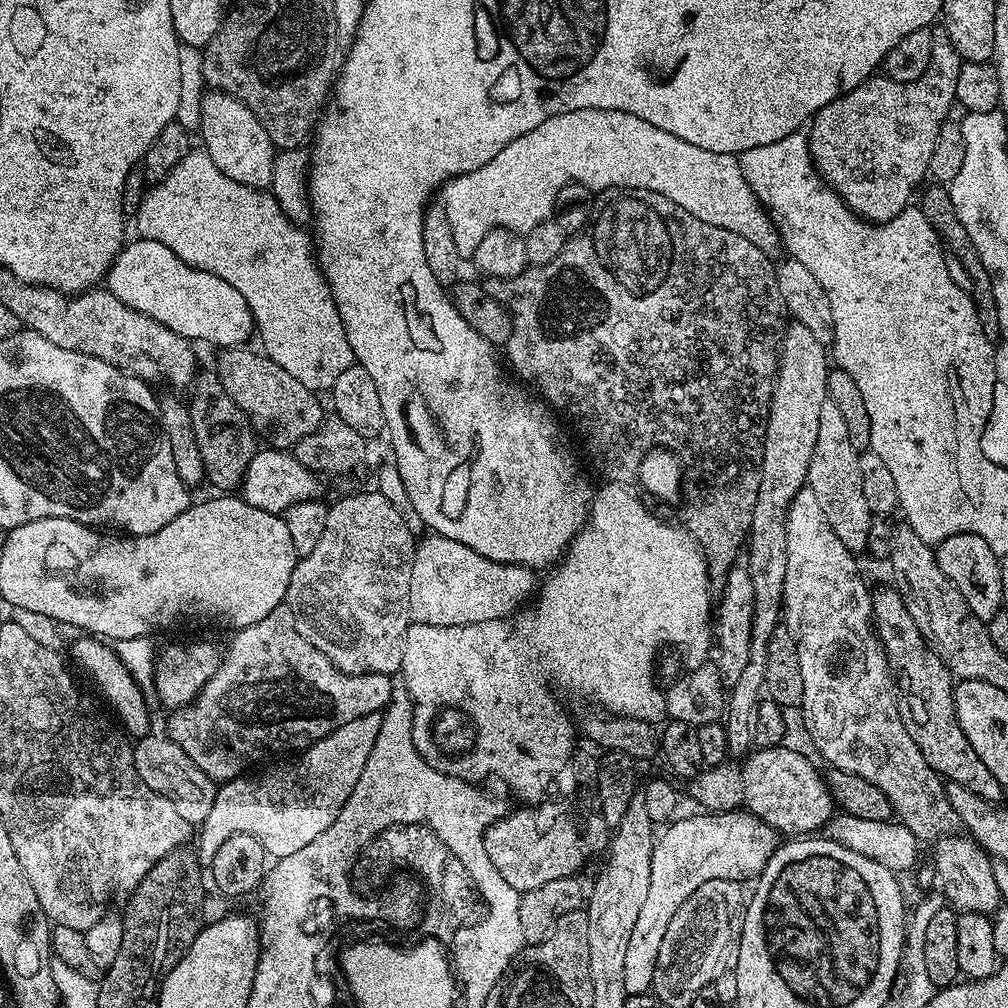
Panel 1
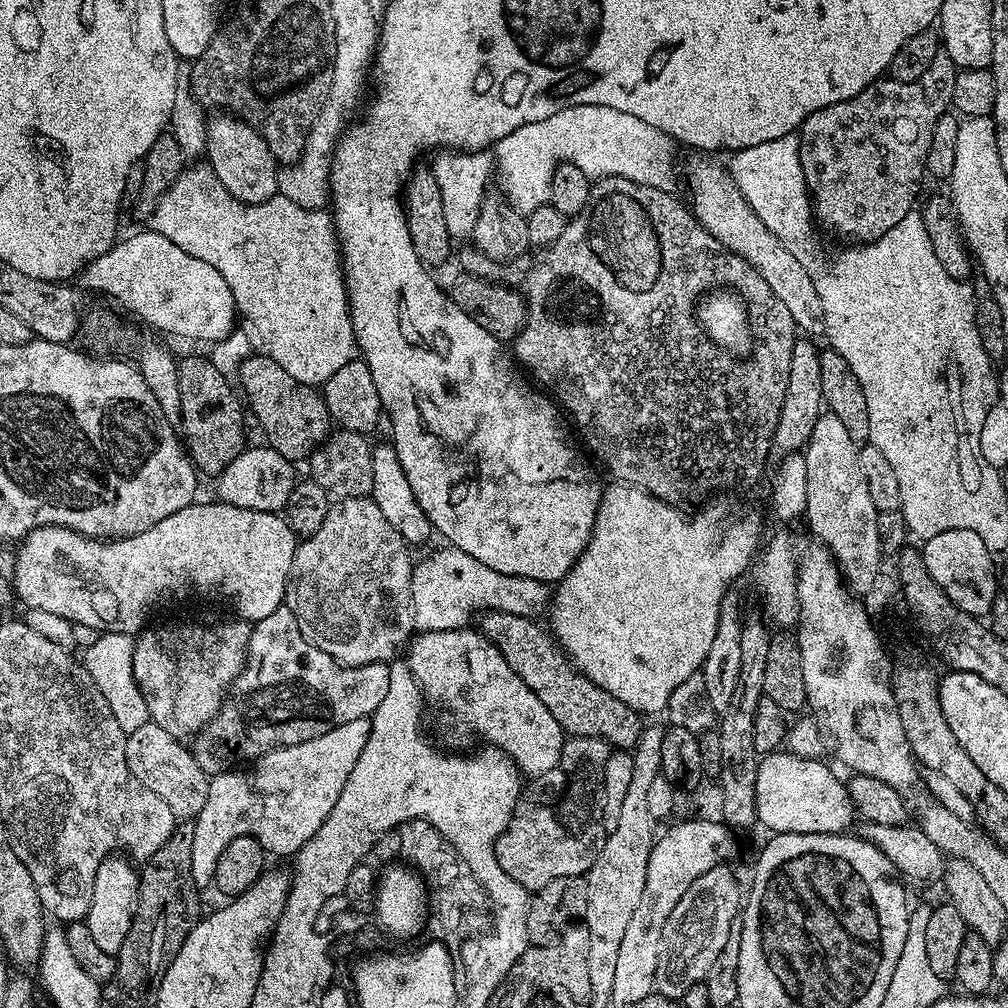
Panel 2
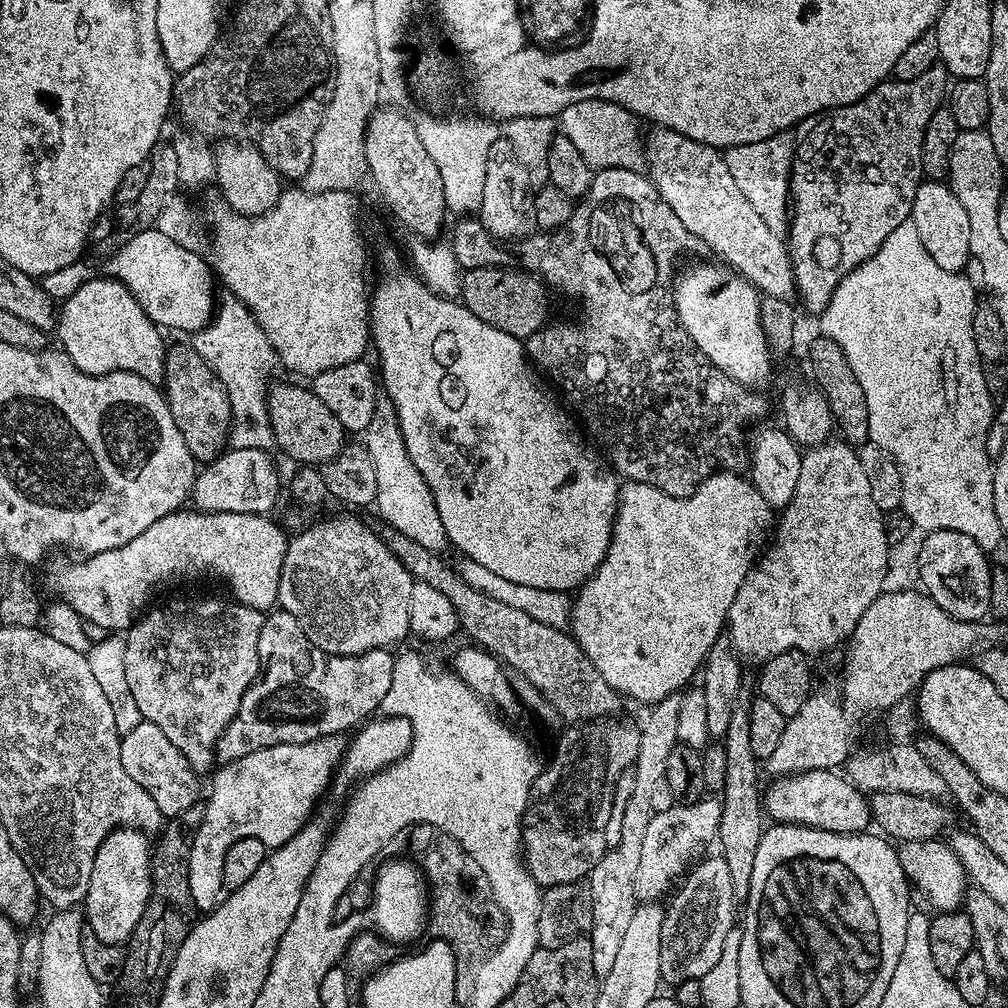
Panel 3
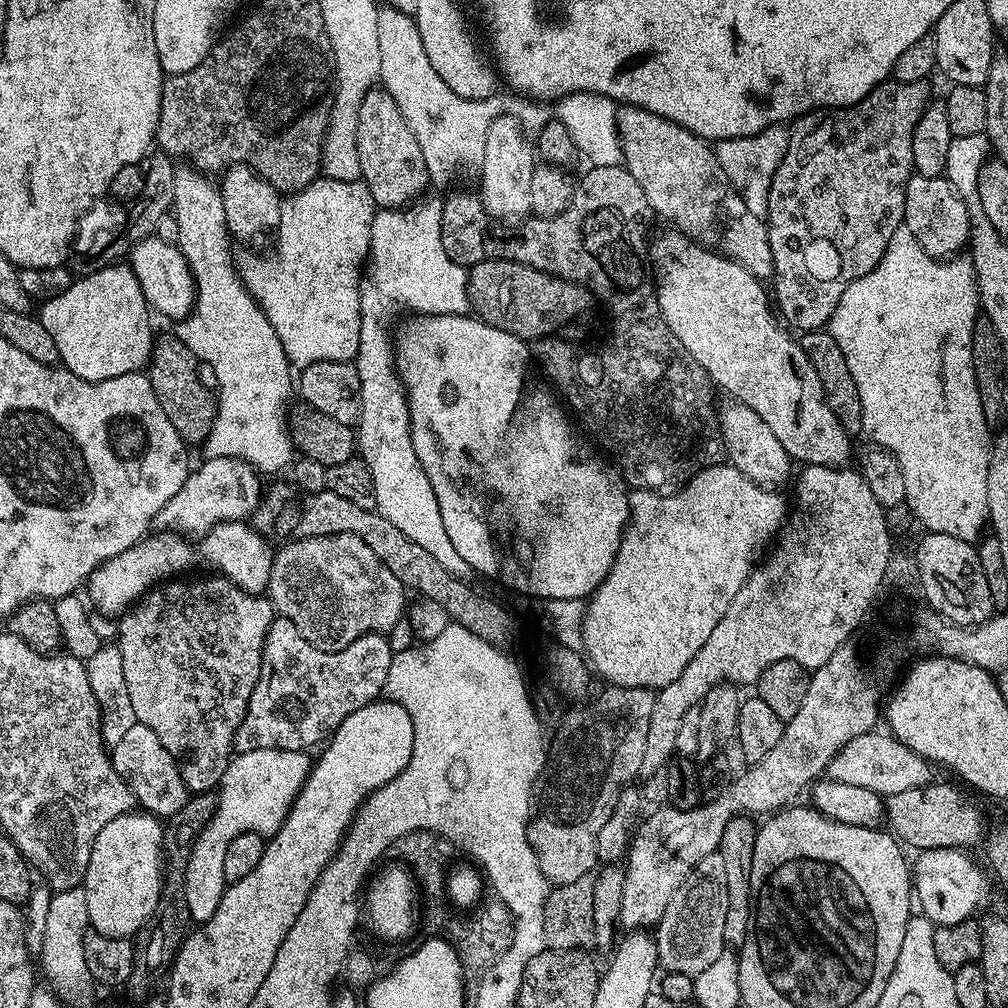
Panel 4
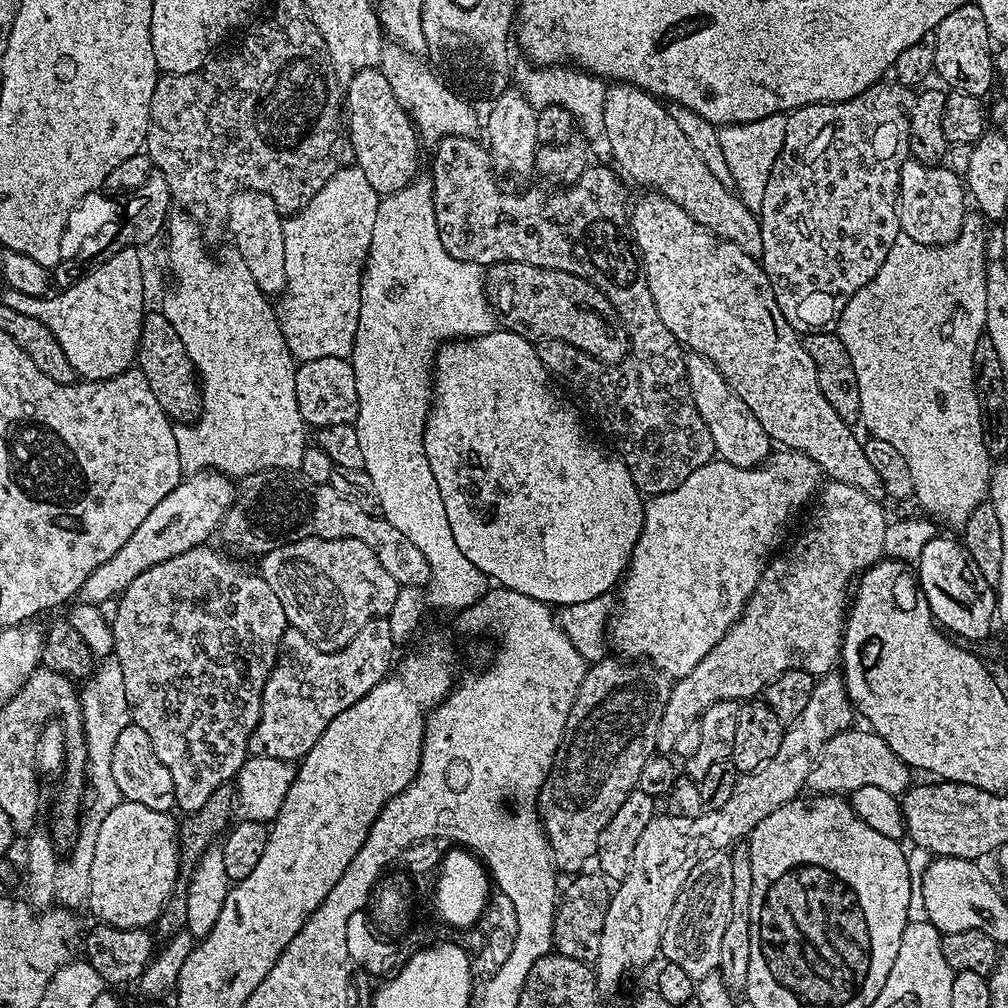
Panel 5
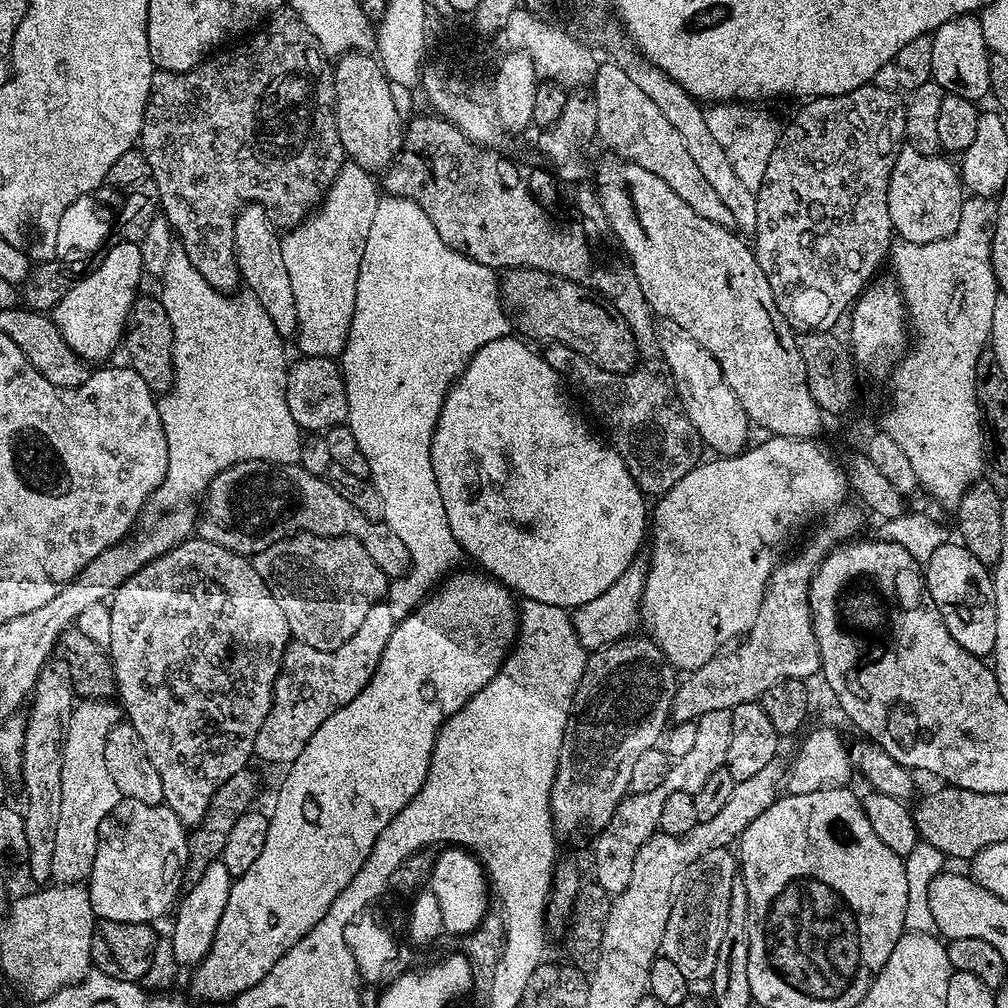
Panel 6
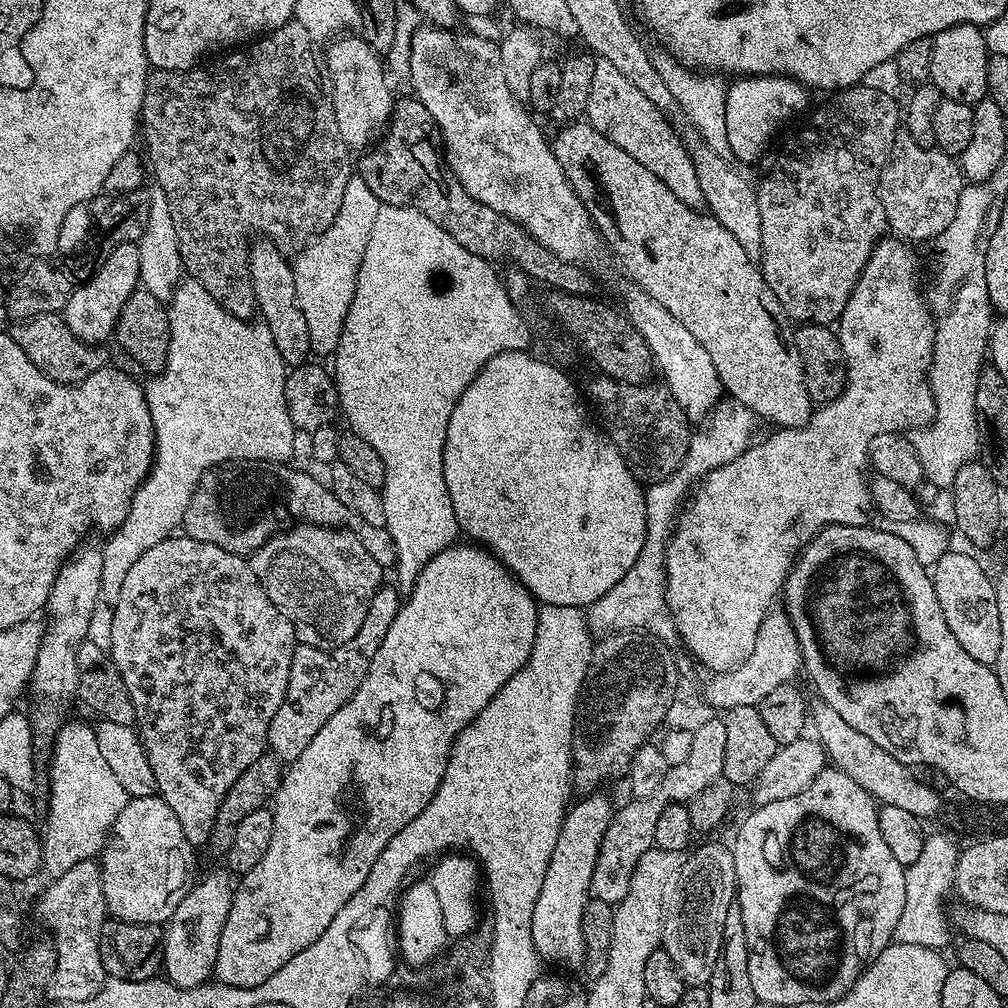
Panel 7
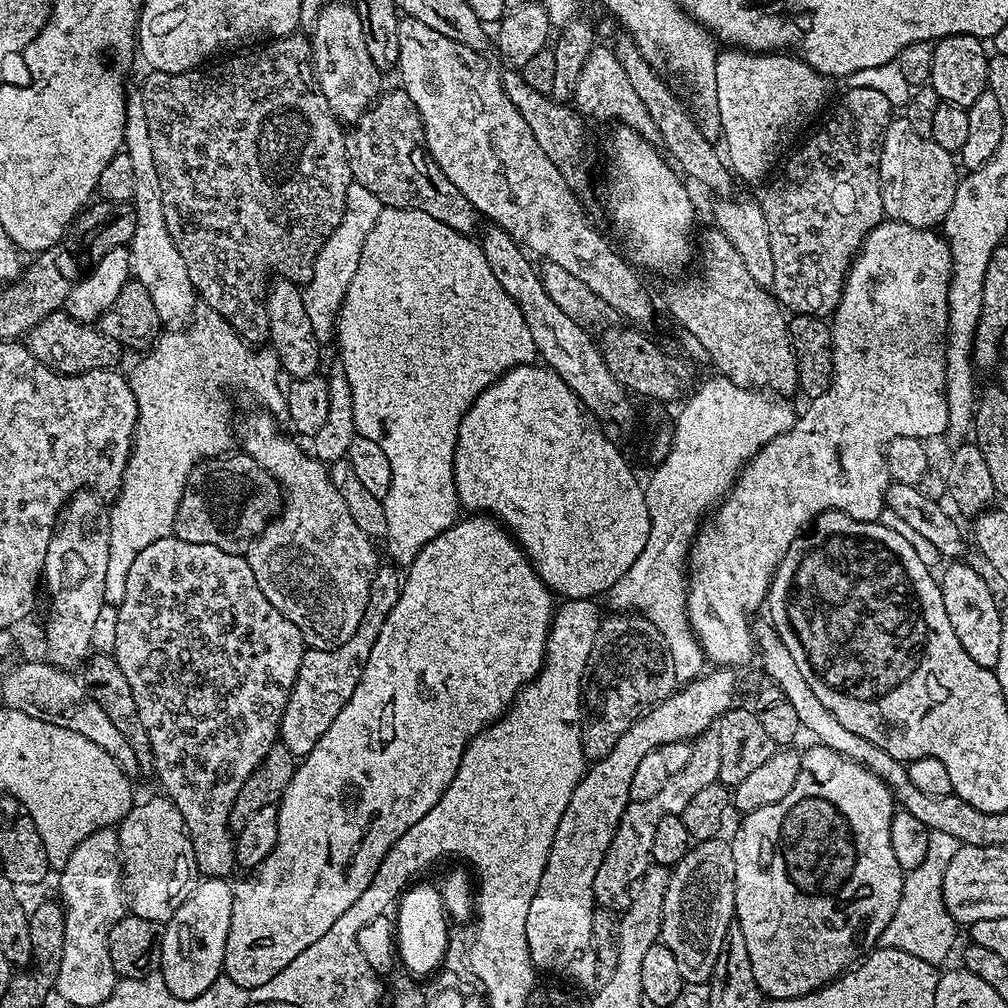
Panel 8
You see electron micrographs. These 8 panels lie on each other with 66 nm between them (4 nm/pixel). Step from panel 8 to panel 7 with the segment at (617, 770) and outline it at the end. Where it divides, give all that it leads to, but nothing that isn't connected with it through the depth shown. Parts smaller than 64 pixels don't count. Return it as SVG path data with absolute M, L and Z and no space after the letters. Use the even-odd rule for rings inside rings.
M597 790L591 794L584 794L579 797L580 801L573 803L571 807L564 813L564 821L558 830L558 842L554 842L554 854L550 854L550 866L546 866L546 878L542 878L542 890L538 890L538 902L534 902L534 914L532 915L531 934L534 942L534 950L537 956L545 965L548 964L576 964L576 966L584 963L584 939L582 938L582 914L584 907L588 904L590 893L592 891L592 879L594 878L594 862L598 862L598 850L602 846L602 838L606 834L606 826L610 826L612 821L612 813L614 811L614 803L608 796L603 796L603 791Z

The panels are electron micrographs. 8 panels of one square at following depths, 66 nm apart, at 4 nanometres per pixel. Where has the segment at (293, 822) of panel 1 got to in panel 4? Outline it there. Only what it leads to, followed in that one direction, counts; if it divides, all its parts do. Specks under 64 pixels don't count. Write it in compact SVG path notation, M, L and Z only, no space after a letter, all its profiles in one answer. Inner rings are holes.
M250 750L236 752L222 774L216 792L216 809L198 834L186 866L184 897L189 917L197 925L214 918L218 902L225 890L222 865L226 859L226 846L238 838L238 834L253 832L270 838L286 822L294 802L300 796L313 761L307 751L298 750Z

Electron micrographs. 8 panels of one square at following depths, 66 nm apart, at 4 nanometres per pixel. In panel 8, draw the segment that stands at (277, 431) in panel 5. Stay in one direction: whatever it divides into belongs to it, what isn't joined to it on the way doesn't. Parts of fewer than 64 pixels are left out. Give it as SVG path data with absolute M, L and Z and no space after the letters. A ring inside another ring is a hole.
M211 306L197 307L192 323L187 325L183 330L172 330L167 334L161 335L160 339L152 345L151 349L145 351L139 357L140 360L136 364L136 369L130 372L130 383L134 392L134 398L138 404L138 422L136 423L136 436L132 440L132 453L128 459L128 465L124 471L124 481L120 484L120 490L115 497L114 503L111 505L109 518L110 522L110 558L107 559L106 588L105 600L106 604L120 605L122 598L126 598L126 578L130 575L130 565L134 563L134 558L138 558L138 554L142 554L142 550L146 550L146 546L150 546L150 542L158 542L158 538L166 538L172 535L172 527L174 526L174 518L178 510L178 502L184 493L184 487L188 481L190 470L202 460L211 460L214 456L222 456L231 453L234 448L234 416L232 420L232 404L228 401L228 392L249 392L254 399L257 400L259 407L266 410L269 414L277 418L284 418L288 415L288 401L286 399L285 389L280 388L280 376L282 377L282 369L275 352L268 346L253 346L243 336L236 333L230 326L230 322L226 322L226 318L222 318L222 314L218 314Z

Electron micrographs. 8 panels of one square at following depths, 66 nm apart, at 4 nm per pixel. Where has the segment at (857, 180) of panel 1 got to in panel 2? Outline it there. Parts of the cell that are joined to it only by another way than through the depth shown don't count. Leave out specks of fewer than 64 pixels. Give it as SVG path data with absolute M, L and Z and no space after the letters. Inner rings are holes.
M941 50L934 58L934 62L930 62L930 70L926 70L926 74L922 74L922 78L918 78L914 82L898 82L891 78L881 78L873 82L870 86L866 86L862 90L862 94L858 94L846 102L838 102L837 104L826 106L822 110L810 114L810 118L804 120L798 129L800 138L800 165L802 166L804 181L808 187L808 195L812 197L815 219L821 225L824 223L830 231L837 232L840 236L845 236L848 242L867 242L882 238L882 234L886 234L886 230L894 230L894 226L898 226L898 222L902 222L902 218L906 218L906 214L914 211L917 207L916 195L920 192L920 183L926 180L924 163L930 150L930 138L934 134L934 126L938 122L938 118L945 115L952 108L954 78L957 71L955 62Z

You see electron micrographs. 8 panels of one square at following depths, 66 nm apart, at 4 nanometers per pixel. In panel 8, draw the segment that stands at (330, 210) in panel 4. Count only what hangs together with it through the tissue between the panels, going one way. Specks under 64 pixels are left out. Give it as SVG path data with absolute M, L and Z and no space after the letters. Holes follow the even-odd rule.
M352 183L346 190L346 210L342 214L342 222L324 240L322 250L318 250L318 258L312 267L312 276L303 285L306 314L310 318L310 326L314 326L314 334L321 342L333 339L336 331L336 318L340 315L340 307L346 298L346 290L350 290L350 281L358 270L358 258L362 258L362 246L366 246L366 238L370 230L374 230L374 222L378 222L378 214L382 205L366 186Z

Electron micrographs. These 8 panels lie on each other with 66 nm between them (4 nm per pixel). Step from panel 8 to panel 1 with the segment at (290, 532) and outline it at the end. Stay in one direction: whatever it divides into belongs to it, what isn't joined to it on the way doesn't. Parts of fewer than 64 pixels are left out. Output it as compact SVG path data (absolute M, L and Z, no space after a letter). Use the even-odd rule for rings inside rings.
M369 490L369 492L356 492L353 496L344 496L336 505L333 503L326 514L326 526L318 538L318 546L314 546L314 550L310 550L310 554L297 559L294 574L290 574L290 586L286 597L286 602L294 614L294 626L298 626L298 634L302 634L302 638L306 638L306 642L310 642L310 646L317 648L340 672L351 676L386 674L390 677L395 677L400 672L404 635L408 625L413 623L410 614L410 570L417 543L417 537L408 528L405 513L401 509L395 508L386 498L382 498L380 492Z

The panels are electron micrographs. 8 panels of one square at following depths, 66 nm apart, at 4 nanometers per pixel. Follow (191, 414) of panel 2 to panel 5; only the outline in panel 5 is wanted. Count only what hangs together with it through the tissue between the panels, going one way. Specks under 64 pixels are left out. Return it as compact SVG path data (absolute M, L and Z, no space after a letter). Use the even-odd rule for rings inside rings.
M149 311L140 328L140 345L136 351L135 363L138 370L150 382L150 390L154 390L154 398L158 398L158 406L173 422L192 422L202 412L202 389L198 383L196 367L186 354L186 346L182 346L182 338L178 338L178 330L170 326L163 311Z

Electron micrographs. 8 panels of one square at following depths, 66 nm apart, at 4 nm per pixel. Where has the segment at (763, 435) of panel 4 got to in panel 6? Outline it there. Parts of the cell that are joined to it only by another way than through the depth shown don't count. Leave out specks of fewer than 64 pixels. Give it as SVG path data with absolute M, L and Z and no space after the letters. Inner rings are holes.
M672 330L669 336L661 335L658 340L660 352L664 355L666 371L672 381L672 387L676 389L676 394L680 398L680 405L684 407L684 412L690 418L694 430L705 445L713 448L713 453L727 458L737 456L740 452L749 447L748 428L750 421L746 410L742 410L742 402L730 390L730 386L724 380L722 370L706 350L694 338L690 338L684 332Z

